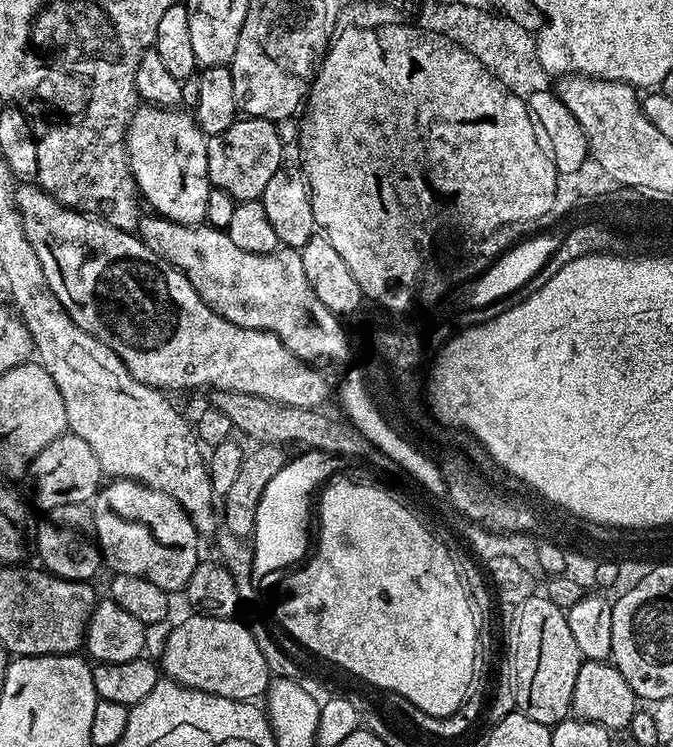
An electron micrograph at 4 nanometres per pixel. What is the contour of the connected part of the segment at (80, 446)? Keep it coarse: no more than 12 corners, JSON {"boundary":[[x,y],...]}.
{"boundary":[[67,431],[26,473],[40,510],[102,487],[90,442]]}

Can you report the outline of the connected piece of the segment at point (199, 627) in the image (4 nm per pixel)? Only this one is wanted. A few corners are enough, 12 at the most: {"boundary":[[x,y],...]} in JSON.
{"boundary":[[191,614],[158,664],[167,679],[255,701],[270,673],[236,618]]}

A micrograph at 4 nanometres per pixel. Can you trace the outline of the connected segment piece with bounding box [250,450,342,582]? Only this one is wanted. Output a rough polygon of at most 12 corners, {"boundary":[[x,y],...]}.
{"boundary":[[304,450],[270,478],[250,537],[262,582],[309,555],[308,515],[341,457]]}

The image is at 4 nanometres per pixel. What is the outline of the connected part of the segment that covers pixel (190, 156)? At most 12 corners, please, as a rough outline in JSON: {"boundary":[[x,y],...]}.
{"boundary":[[137,107],[124,149],[153,213],[203,224],[208,137],[191,111]]}

